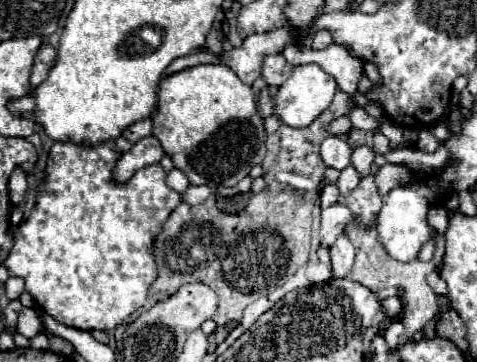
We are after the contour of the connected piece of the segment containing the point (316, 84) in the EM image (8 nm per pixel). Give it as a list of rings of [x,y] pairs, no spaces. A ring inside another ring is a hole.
[[[317,64],[295,66],[289,80],[279,88],[279,92],[273,98],[275,110],[285,124],[289,124],[293,128],[303,128],[303,126],[309,126],[331,104],[335,90],[337,90],[335,78],[331,74],[327,74],[325,70],[321,70]]]

